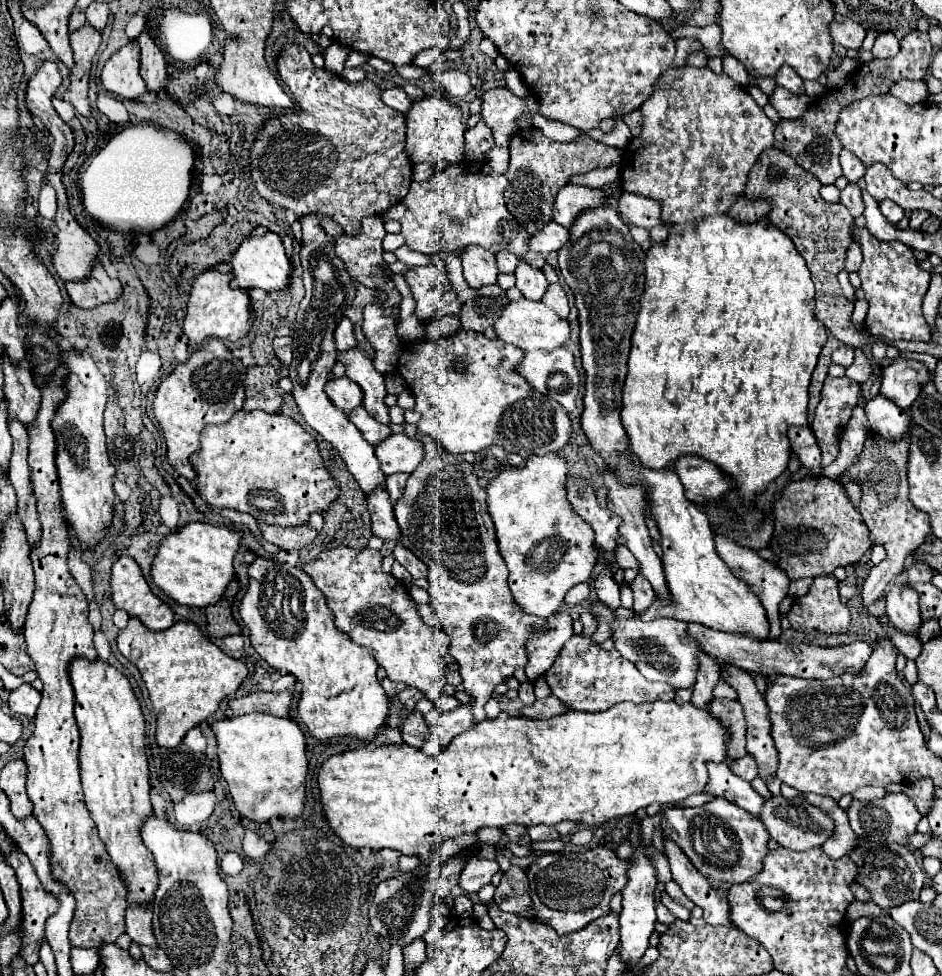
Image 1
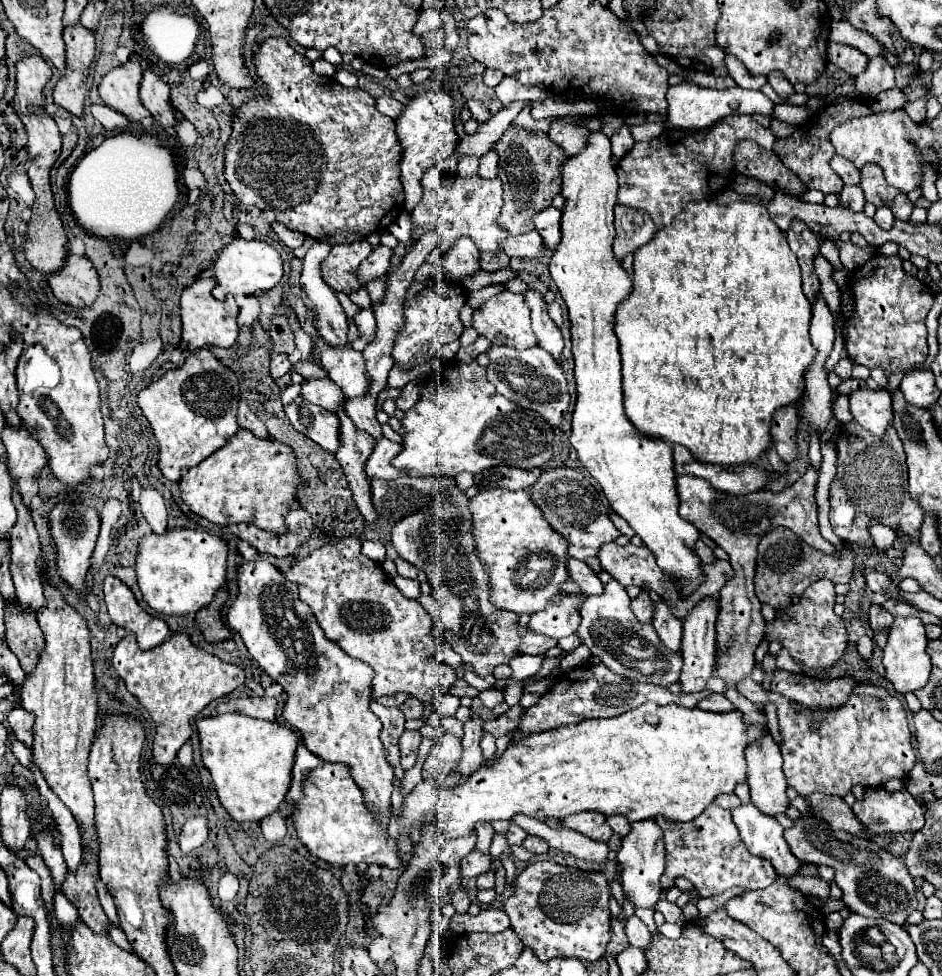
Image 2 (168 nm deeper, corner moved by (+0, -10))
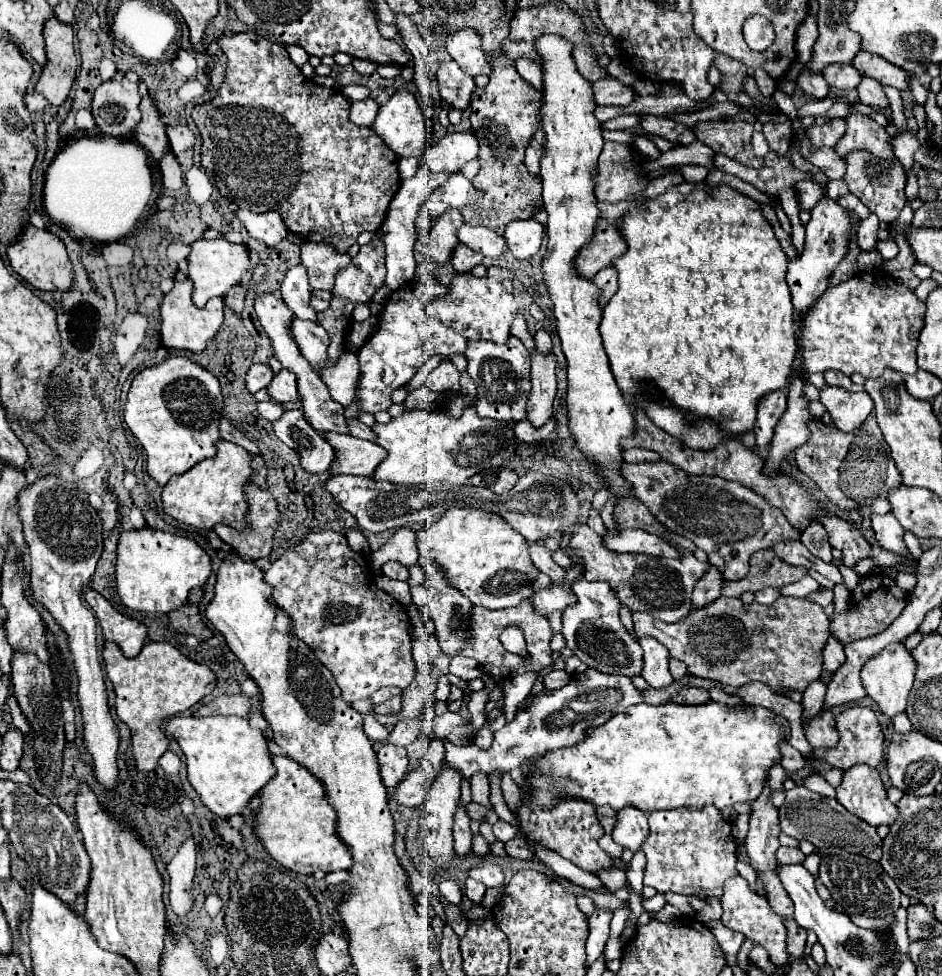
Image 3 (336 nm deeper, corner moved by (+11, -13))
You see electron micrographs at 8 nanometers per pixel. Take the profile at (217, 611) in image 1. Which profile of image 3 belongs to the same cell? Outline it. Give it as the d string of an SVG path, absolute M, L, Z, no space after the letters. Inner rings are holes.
M192 589L190 597L188 597L188 603L182 609L178 609L178 611L168 613L170 625L178 633L184 633L184 635L190 633L198 641L206 641L206 639L212 637L212 631L206 627L206 623L200 617L200 601L202 601L202 595L204 595L202 589Z

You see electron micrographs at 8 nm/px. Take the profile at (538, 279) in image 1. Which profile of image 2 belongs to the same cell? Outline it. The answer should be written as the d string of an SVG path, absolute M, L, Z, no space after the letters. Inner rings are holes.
M527 290L525 300L531 308L531 322L533 322L533 334L537 336L537 342L543 350L547 350L557 364L561 364L561 350L563 350L563 336L559 328L553 324L553 320L547 316L547 304L543 296L535 290Z

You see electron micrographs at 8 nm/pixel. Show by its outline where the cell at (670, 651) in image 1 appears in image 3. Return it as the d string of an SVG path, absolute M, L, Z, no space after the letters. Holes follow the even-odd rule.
M576 581L572 585L572 591L576 595L576 605L568 607L562 613L562 637L566 641L566 647L570 647L574 655L592 669L638 677L642 673L642 647L618 617L620 603L614 595L614 589L604 581Z

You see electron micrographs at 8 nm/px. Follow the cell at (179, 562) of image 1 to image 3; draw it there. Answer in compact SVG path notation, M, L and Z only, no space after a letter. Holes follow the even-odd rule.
M152 527L126 531L120 535L116 587L122 603L128 609L144 613L170 613L188 601L188 595L194 587L206 585L210 571L210 557L194 539L158 531Z

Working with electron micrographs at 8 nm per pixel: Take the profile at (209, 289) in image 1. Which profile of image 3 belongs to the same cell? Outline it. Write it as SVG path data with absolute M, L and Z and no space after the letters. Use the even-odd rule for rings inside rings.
M186 279L184 283L176 283L174 289L164 295L164 301L160 305L160 313L162 313L160 337L164 347L200 353L208 347L208 343L214 339L214 335L220 329L224 319L224 301L220 297L214 297L200 309L192 303L192 291L194 291L194 285L190 283L190 279Z

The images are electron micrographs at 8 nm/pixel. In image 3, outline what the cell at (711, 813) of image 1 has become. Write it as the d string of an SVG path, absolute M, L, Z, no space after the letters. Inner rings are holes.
M708 805L702 811L688 811L688 809L652 811L648 815L648 825L650 825L650 835L644 843L644 853L646 853L644 885L650 885L660 893L672 891L680 895L696 895L702 899L710 899L710 897L722 897L726 879L740 875L736 869L736 841L732 837L730 821L722 819L716 807Z

